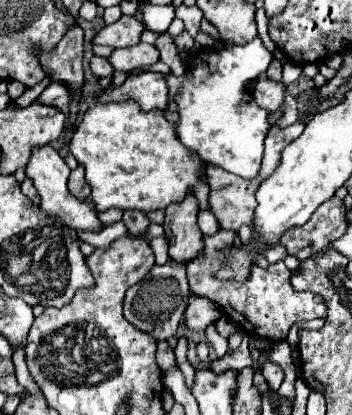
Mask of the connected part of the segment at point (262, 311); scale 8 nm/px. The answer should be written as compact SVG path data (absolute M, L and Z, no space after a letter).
M220 229L214 237L204 237L204 253L192 261L188 261L188 283L190 291L212 299L218 303L218 307L228 315L232 321L242 325L250 335L262 337L268 341L280 341L286 339L290 327L298 321L306 319L324 319L326 317L326 305L320 295L294 291L290 285L290 269L284 265L284 261L270 265L266 269L254 265L250 279L246 283L234 283L234 281L218 281L212 277L212 271L216 271L222 263L222 249L228 247L234 241L234 233Z

